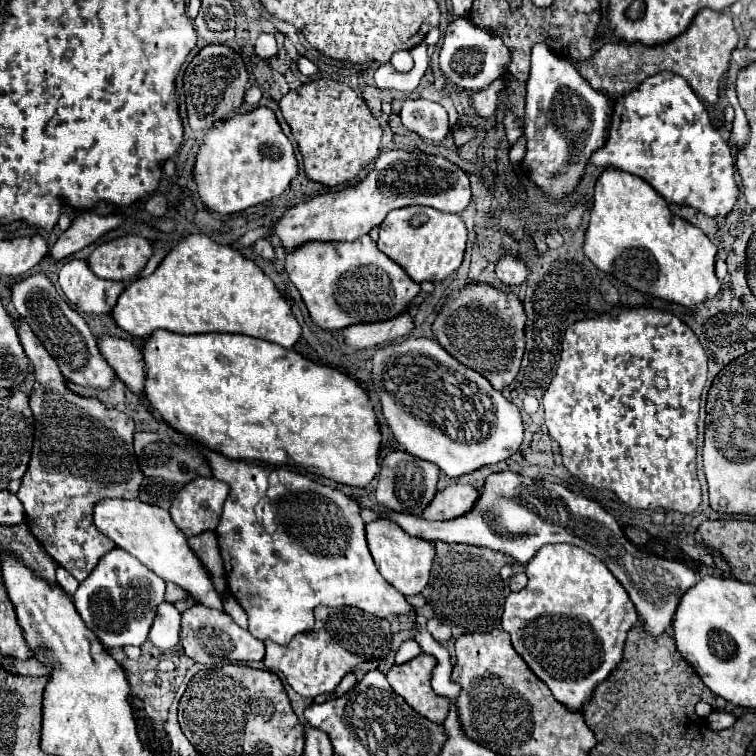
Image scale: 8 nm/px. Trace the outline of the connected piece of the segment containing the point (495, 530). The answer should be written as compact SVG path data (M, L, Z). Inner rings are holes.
M515 472L491 474L485 480L483 494L477 500L475 508L461 518L447 522L429 522L425 518L399 512L387 512L385 516L399 524L411 536L419 536L429 542L461 542L501 550L521 564L527 564L545 544L569 542L573 546L579 546L605 562L605 566L613 572L613 576L631 596L643 626L653 636L671 632L671 620L679 598L697 582L697 574L685 564L653 556L633 546L625 538L617 520L597 502L579 496L559 484L527 478Z

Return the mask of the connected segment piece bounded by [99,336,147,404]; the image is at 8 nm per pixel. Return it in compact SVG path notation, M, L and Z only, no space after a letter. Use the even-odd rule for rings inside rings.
M99 336L99 348L103 350L105 360L111 364L119 380L129 386L141 402L147 404L143 394L145 384L145 360L143 352L135 348L129 340L113 338L113 336Z

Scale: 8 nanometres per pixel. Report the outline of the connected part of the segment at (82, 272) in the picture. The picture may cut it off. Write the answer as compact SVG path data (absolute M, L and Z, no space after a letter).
M69 260L59 270L59 286L69 304L87 314L109 314L123 292L123 282L95 276L85 260Z

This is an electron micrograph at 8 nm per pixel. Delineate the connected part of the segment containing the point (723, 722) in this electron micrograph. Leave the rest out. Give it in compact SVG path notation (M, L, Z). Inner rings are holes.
M712 711L706 718L709 727L715 731L721 731L731 727L737 717L725 711Z

